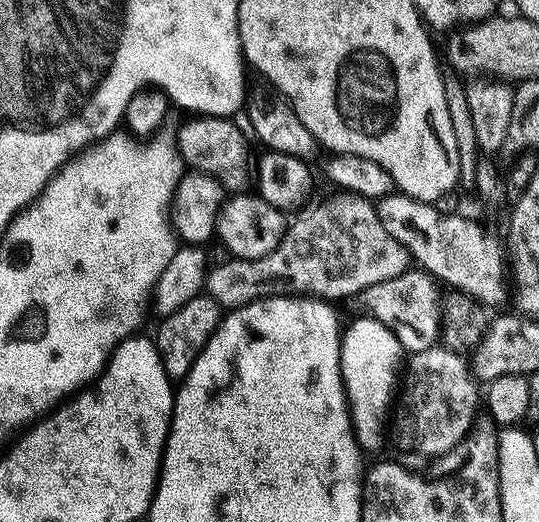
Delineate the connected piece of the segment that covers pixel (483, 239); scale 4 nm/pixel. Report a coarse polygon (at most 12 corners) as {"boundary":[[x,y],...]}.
{"boundary":[[392,193],[375,205],[427,274],[490,307],[506,248],[480,220]]}

